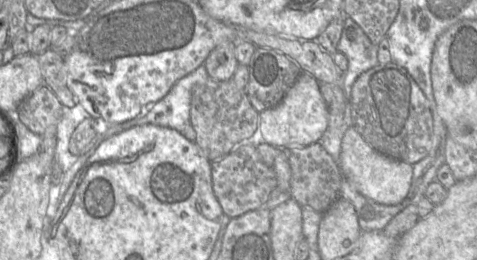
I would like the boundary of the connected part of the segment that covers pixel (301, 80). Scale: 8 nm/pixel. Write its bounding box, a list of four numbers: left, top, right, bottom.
[258,72,328,148]

